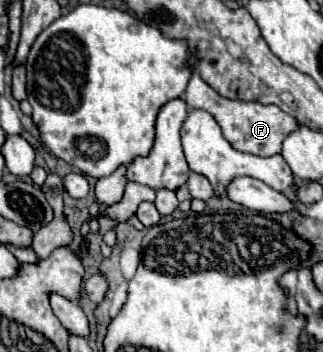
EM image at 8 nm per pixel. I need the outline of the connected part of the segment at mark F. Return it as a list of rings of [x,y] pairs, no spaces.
[[[192,73],[192,79],[190,79],[188,89],[182,99],[186,101],[188,107],[206,109],[208,113],[212,113],[212,117],[218,121],[226,141],[230,141],[230,145],[234,145],[234,149],[238,149],[240,153],[250,153],[250,155],[258,155],[258,157],[278,155],[278,153],[282,153],[282,141],[286,139],[286,135],[298,127],[294,117],[290,117],[276,105],[260,105],[254,101],[232,101],[232,99],[218,95],[210,85],[206,85],[200,79],[198,73]]]

